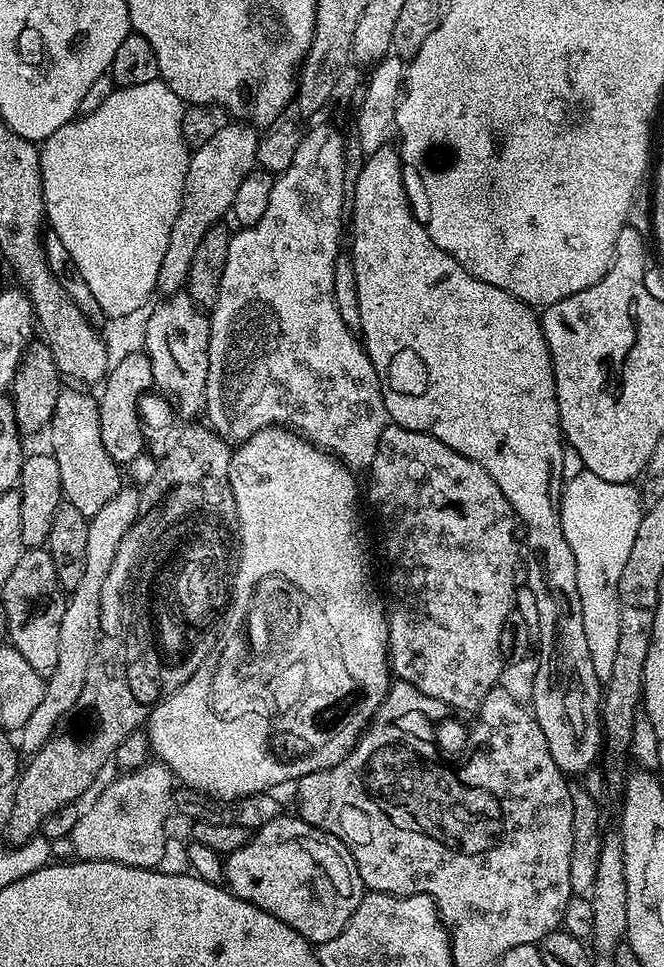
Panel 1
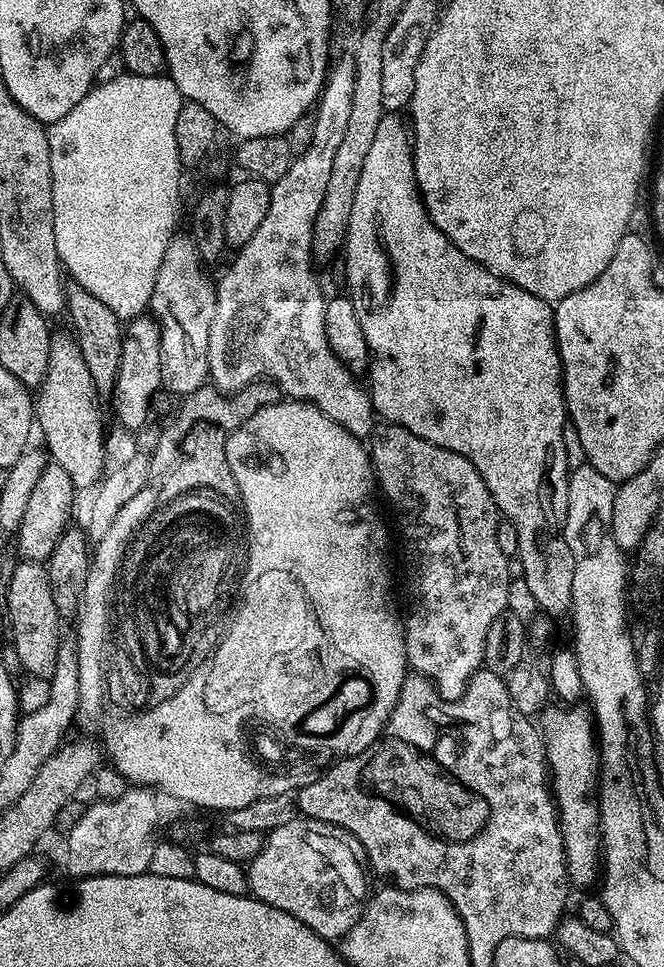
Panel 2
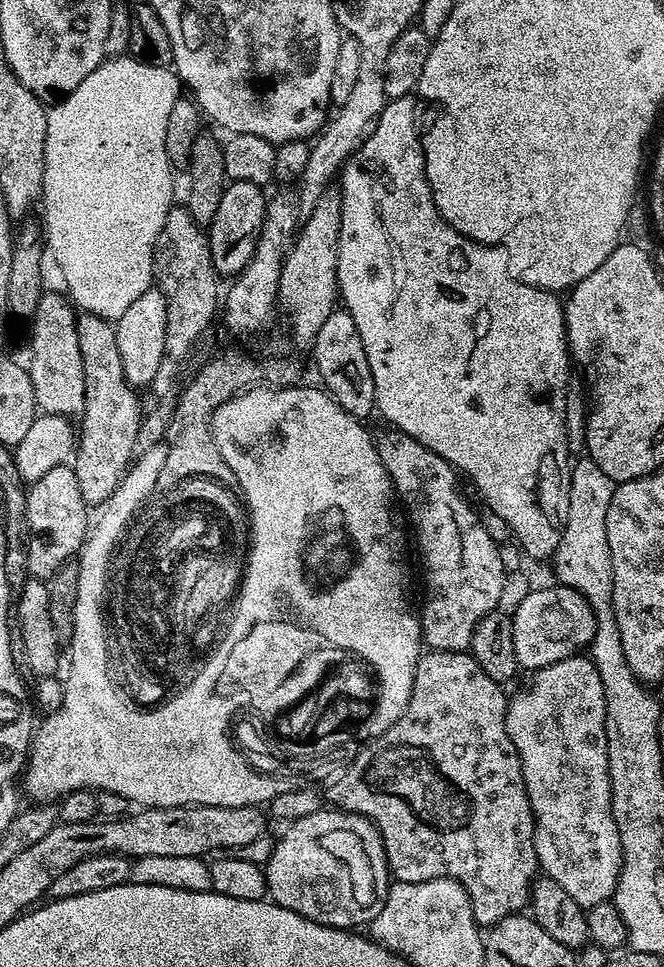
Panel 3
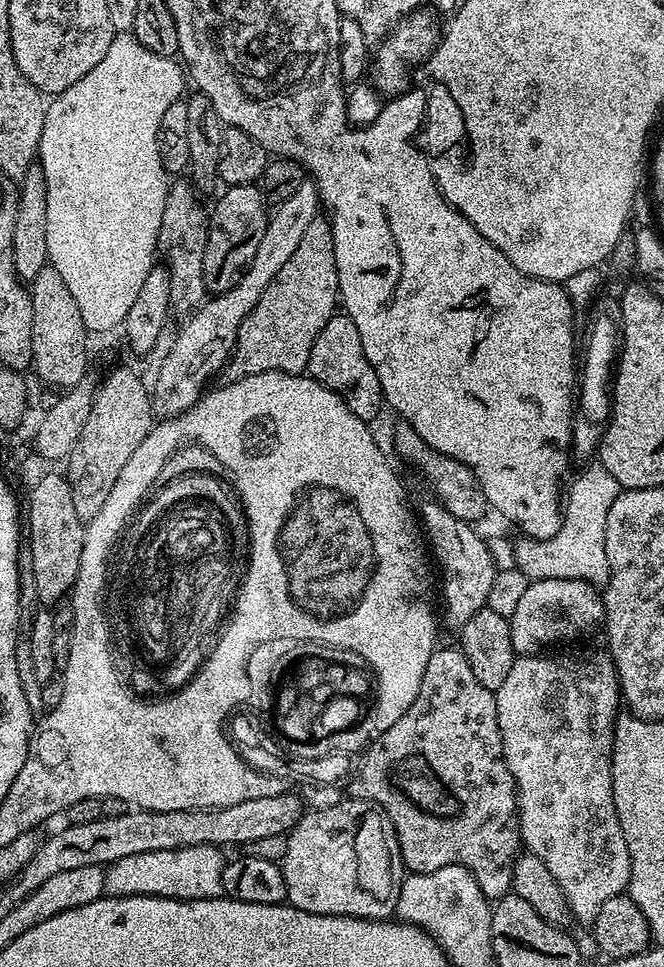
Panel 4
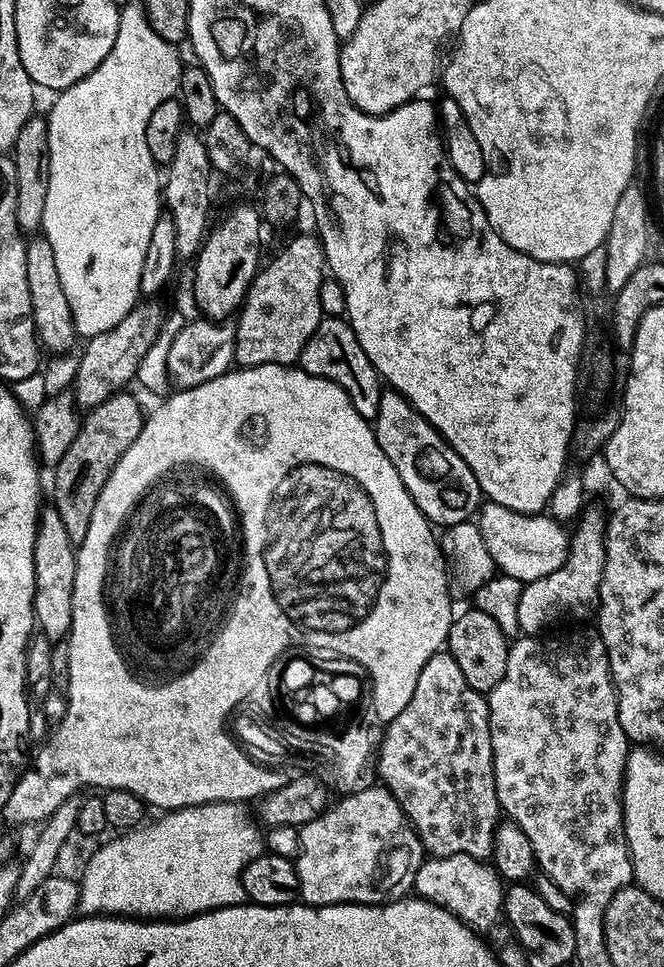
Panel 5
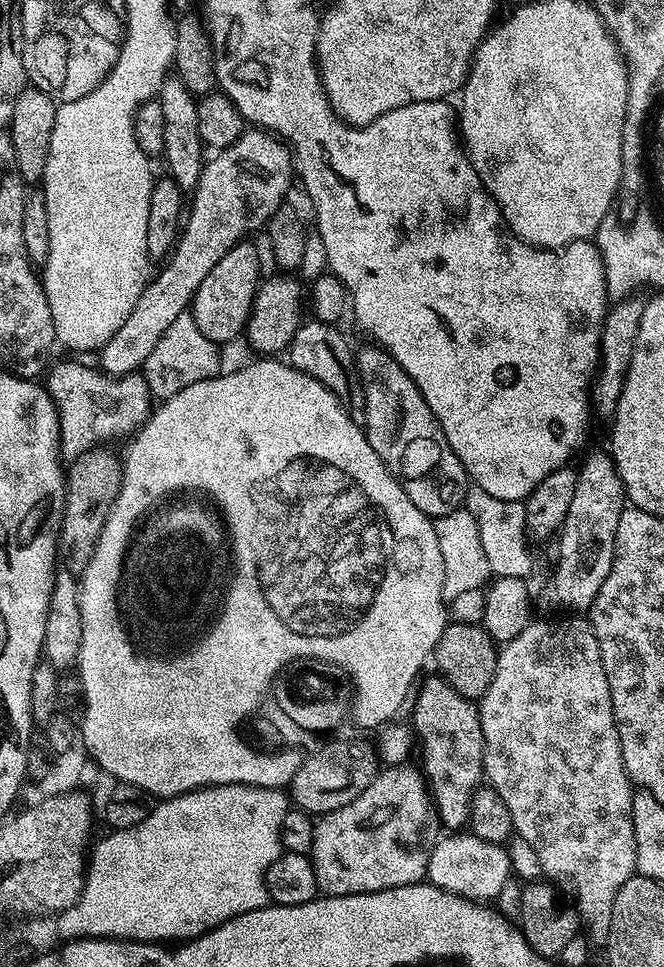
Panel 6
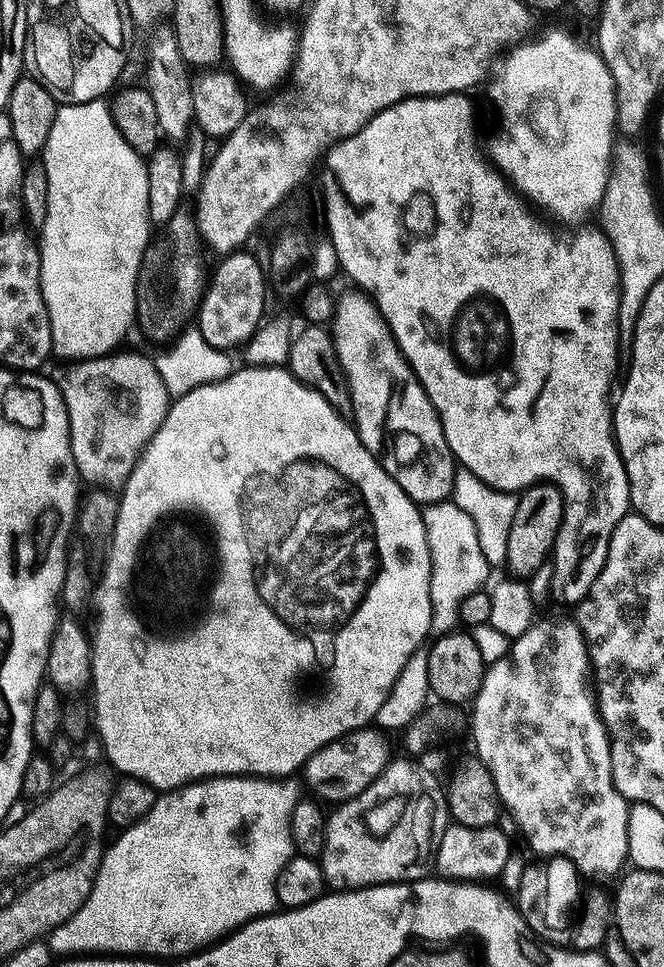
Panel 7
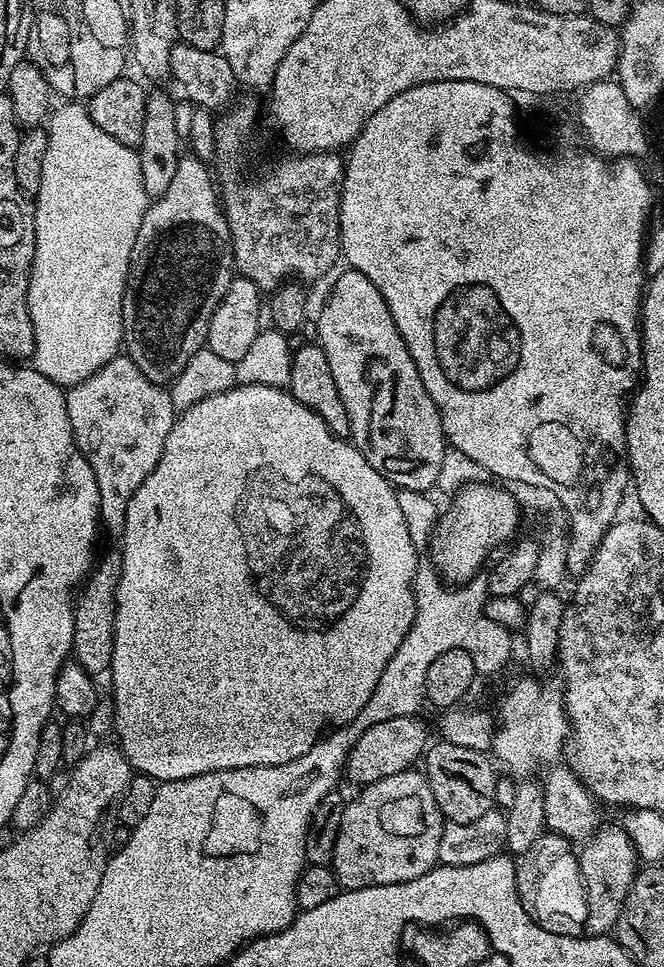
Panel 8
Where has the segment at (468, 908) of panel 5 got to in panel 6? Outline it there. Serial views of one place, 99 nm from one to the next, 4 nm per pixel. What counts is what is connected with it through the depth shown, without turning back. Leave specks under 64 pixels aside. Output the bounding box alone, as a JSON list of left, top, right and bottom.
[427,830,513,901]

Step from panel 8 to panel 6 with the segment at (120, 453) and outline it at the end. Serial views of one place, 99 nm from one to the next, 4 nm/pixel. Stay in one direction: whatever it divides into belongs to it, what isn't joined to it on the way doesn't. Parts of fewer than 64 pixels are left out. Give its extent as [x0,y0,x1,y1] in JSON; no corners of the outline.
[46,362,152,462]

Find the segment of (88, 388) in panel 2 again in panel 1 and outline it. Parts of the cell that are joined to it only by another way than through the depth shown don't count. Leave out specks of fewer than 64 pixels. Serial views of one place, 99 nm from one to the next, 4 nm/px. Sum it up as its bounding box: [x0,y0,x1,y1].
[50,387,122,518]

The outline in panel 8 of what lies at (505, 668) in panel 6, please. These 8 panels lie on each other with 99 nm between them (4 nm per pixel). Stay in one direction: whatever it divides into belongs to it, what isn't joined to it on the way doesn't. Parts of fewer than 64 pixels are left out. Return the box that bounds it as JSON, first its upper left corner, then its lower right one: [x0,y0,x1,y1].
[491,675,602,842]

